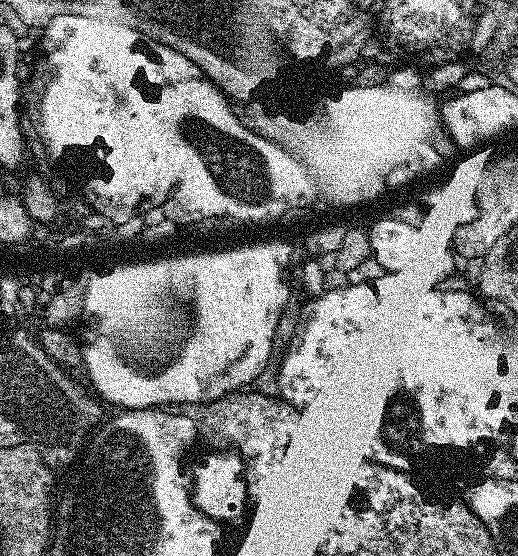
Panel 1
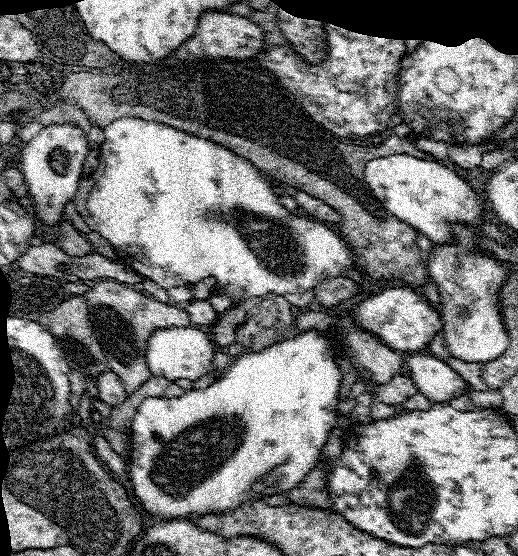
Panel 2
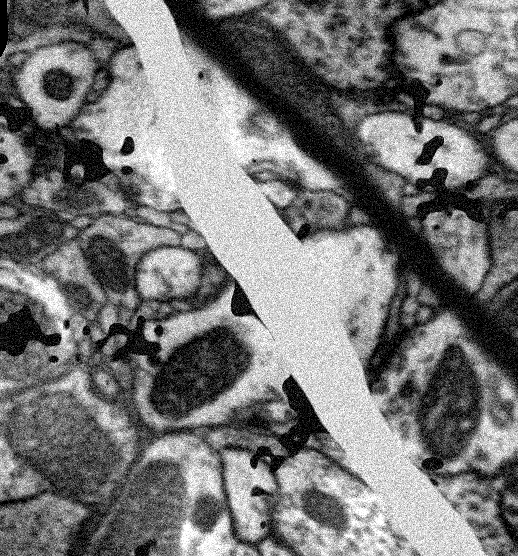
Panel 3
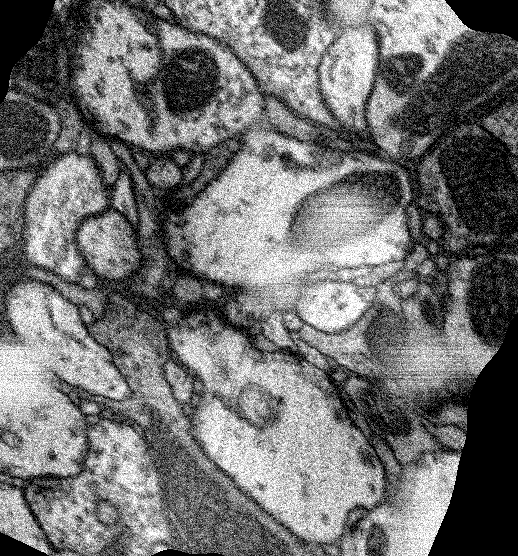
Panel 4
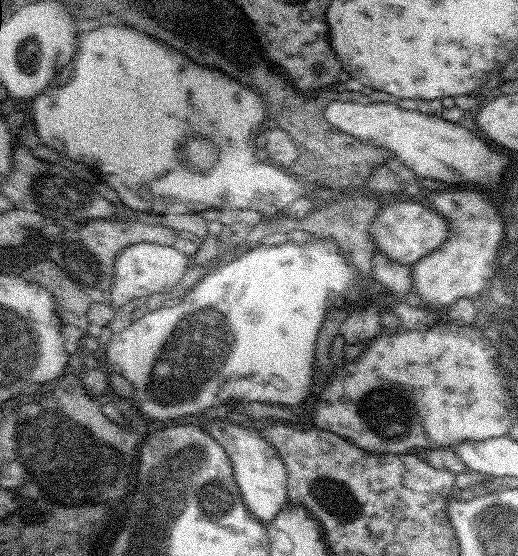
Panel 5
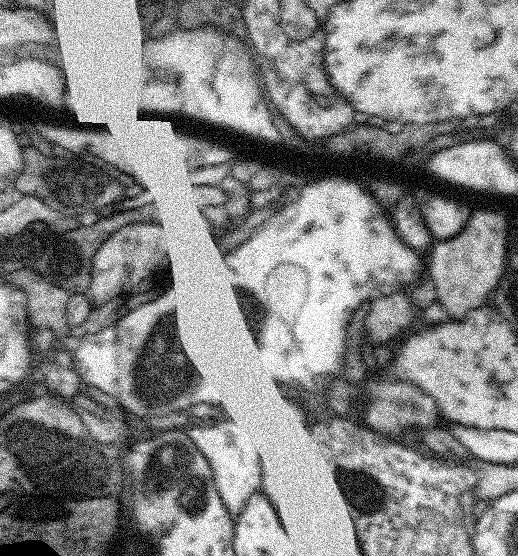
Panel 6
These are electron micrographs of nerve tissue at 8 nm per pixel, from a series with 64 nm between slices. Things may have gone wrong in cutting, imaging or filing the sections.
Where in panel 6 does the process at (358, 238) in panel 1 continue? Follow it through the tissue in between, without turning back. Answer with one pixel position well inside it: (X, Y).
(388, 316)

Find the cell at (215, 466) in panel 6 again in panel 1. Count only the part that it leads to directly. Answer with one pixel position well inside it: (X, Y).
(220, 489)

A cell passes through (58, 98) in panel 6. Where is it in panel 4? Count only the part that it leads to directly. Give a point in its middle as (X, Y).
(379, 546)

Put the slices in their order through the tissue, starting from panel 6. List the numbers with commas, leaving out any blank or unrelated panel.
6, 5, 4, 3, 2, 1

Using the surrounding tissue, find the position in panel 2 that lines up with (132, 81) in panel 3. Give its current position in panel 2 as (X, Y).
(117, 156)

